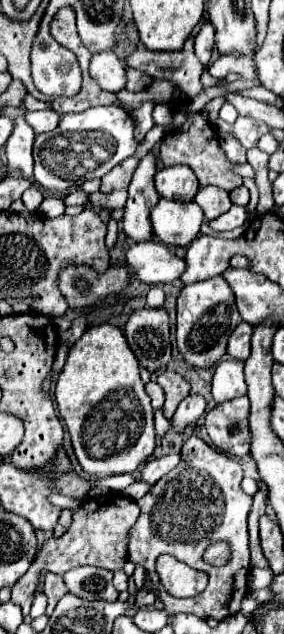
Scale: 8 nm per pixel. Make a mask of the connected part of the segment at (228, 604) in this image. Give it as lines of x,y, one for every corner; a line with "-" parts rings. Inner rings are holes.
190,434
188,440
184,442
182,450
180,450
180,464
170,470
166,476
162,476
150,492
158,494
158,504
154,506
148,506
146,502
144,504
138,504
140,506
140,516
136,520
136,524
132,526
130,530
130,542
128,542
128,560
130,562
136,562
136,564
142,564
148,574
154,574
152,576
152,582
158,586
158,580
156,580
156,572
154,572
154,560
160,556
160,554
170,554
170,556
176,556
178,560
186,562
188,566
192,568
198,568
198,570
204,570
206,574
210,574
210,582
206,586
204,592
200,592
198,596
194,598
172,598
170,594
166,594
166,590
158,588
158,598
162,600
164,604
164,610
172,616
172,614
178,614
178,612
186,612
186,614
194,614
200,618
217,618
219,612
236,612
238,610
238,604
242,600
242,594
238,592
236,594
236,586
234,582
238,584
246,584
246,574
250,572
250,552
248,552
248,530
246,530
246,518
248,518
248,510
252,506
252,498
242,492
240,488
240,480
242,480
242,468
240,468
240,462
236,458
228,458
228,454
220,454
216,450
212,450
204,440
200,440
196,434
-
196,530
204,530
206,534
202,534
202,538
196,540
-
214,542
228,542
230,544
230,560
224,564
224,566
212,566
204,560
204,550
214,544

